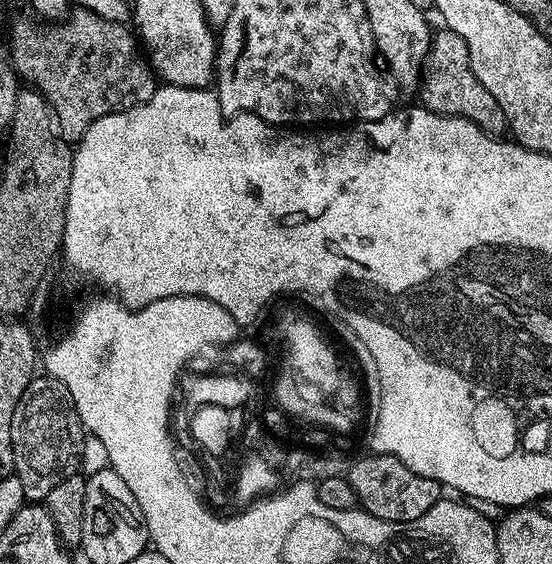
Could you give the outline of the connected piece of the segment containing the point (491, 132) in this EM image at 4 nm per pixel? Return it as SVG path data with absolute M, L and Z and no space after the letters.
M447 26L433 31L432 45L426 54L420 76L419 103L428 111L443 116L457 116L474 122L488 136L503 137L508 132L508 119L502 114L502 106L498 106L494 94L478 82L474 70L470 66L470 50L466 50L466 42L454 30Z

